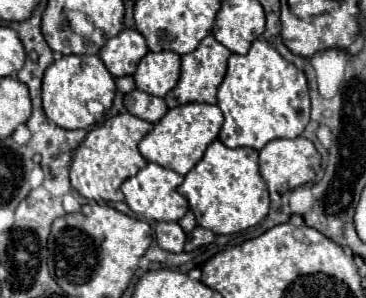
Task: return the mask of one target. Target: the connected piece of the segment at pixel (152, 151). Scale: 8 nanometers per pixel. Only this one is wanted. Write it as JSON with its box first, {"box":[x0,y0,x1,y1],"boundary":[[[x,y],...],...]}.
{"box":[139,103,223,175],"boundary":[[[187,103],[169,109],[167,115],[159,123],[155,123],[153,131],[141,139],[139,151],[149,163],[157,163],[179,175],[187,175],[187,171],[191,171],[201,161],[207,145],[217,139],[221,125],[223,125],[223,113],[217,105]]]}

